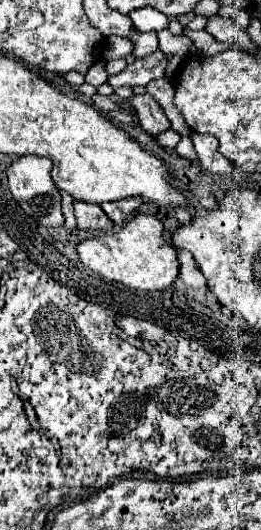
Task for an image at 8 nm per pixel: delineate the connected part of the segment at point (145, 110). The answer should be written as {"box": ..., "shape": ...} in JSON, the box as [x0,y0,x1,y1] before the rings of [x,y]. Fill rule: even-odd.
{"box":[129,93,171,137],"shape":[[[149,93],[133,95],[129,99],[129,103],[137,109],[139,123],[143,127],[143,131],[147,131],[149,135],[157,137],[159,133],[163,133],[163,131],[167,131],[171,127],[169,119],[165,117],[165,111],[161,109],[161,105]]]}

